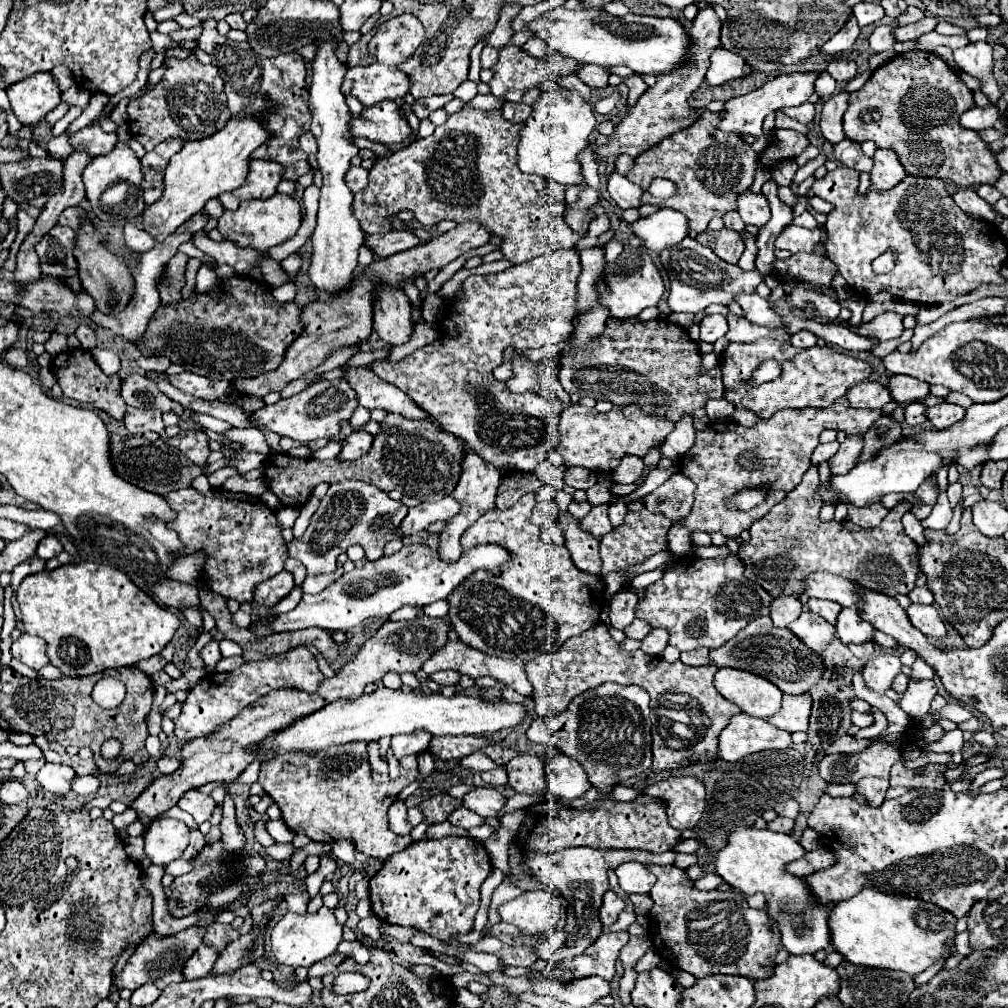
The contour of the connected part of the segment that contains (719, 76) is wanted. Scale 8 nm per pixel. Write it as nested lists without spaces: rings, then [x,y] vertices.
[[[716,47],[710,53],[710,67],[706,71],[706,81],[708,85],[716,87],[716,85],[724,85],[736,79],[742,79],[748,75],[750,65],[746,63],[746,59],[742,55],[738,55],[736,51],[724,49],[724,47]]]

